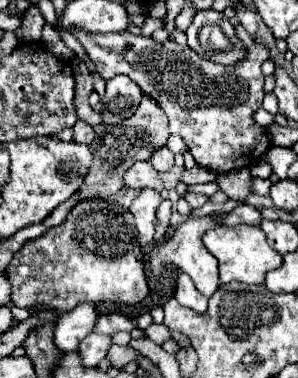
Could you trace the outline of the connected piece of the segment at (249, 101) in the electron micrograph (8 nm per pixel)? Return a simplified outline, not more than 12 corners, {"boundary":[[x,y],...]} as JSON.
{"boundary":[[129,32],[75,38],[103,80],[127,74],[199,166],[253,166],[269,58],[209,62]]}

